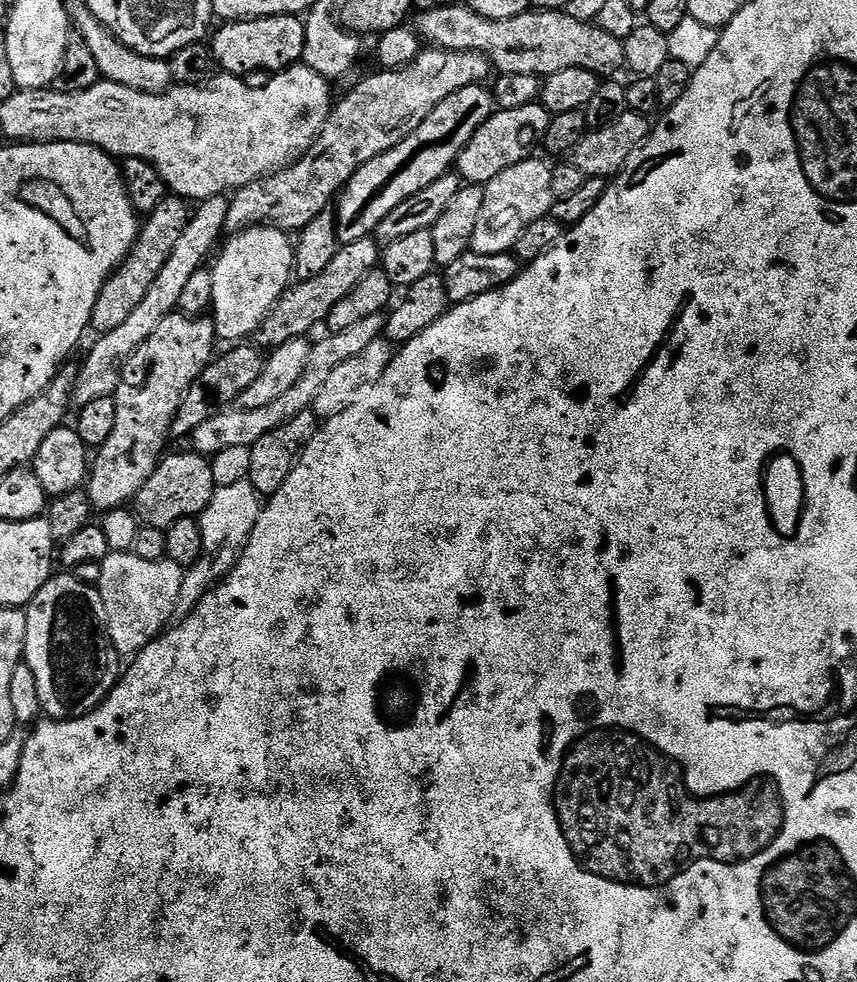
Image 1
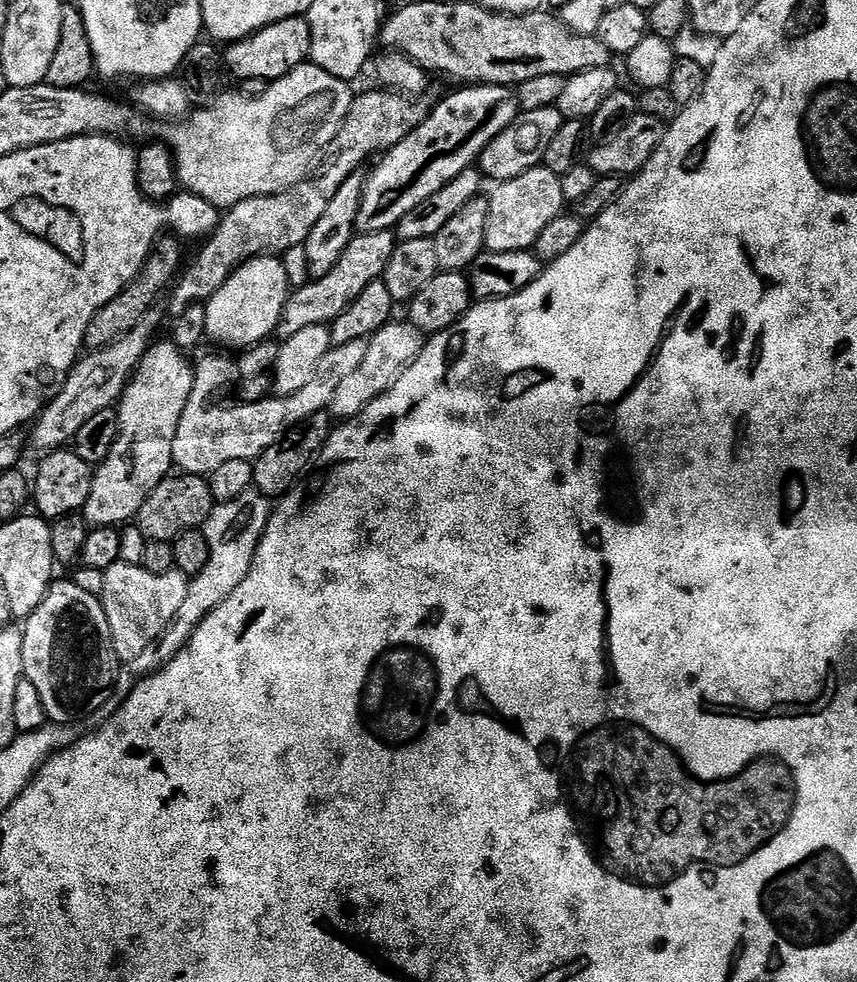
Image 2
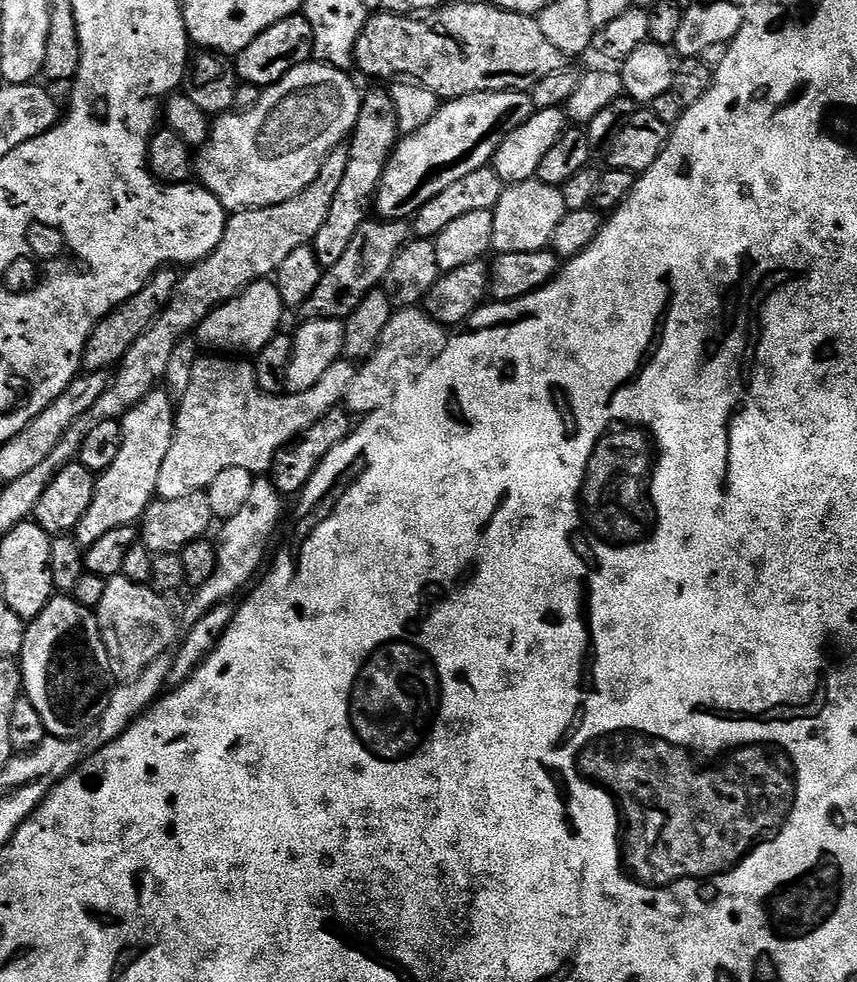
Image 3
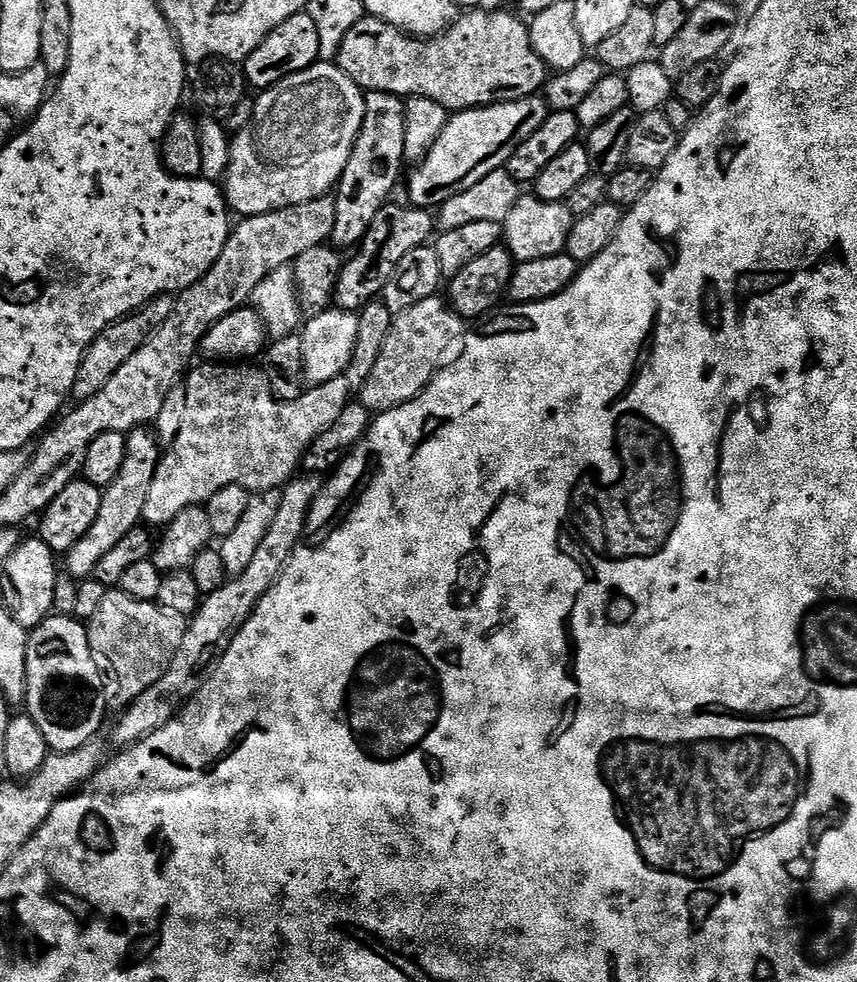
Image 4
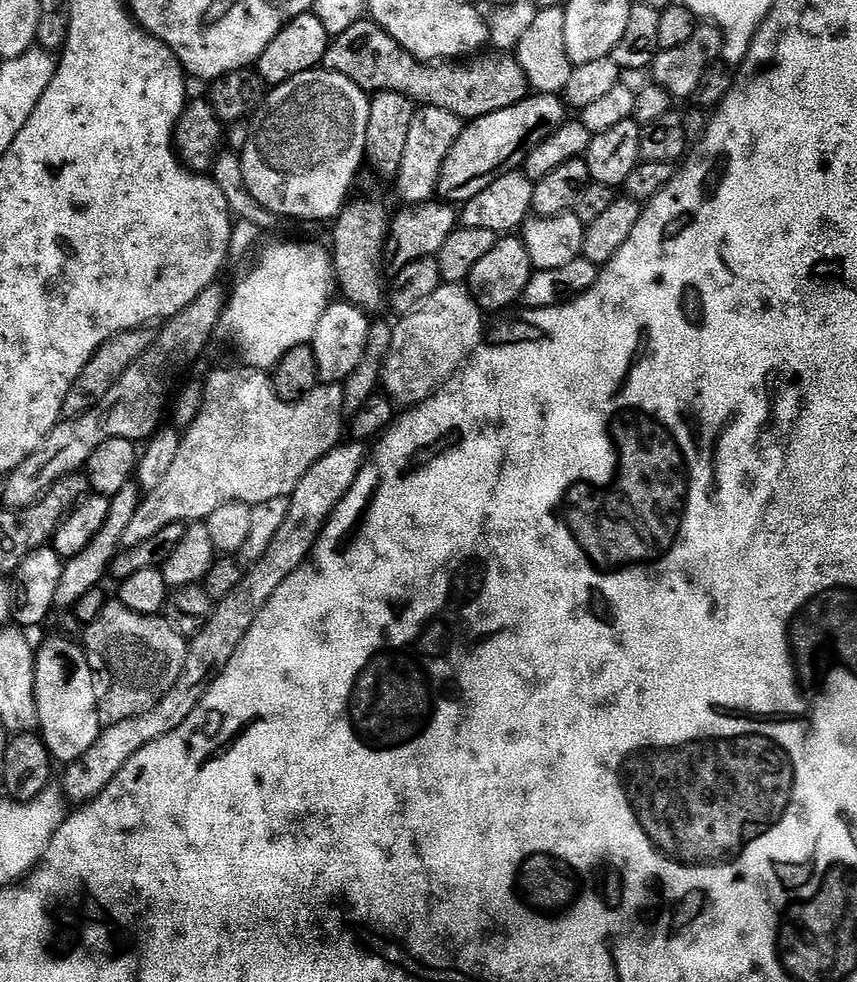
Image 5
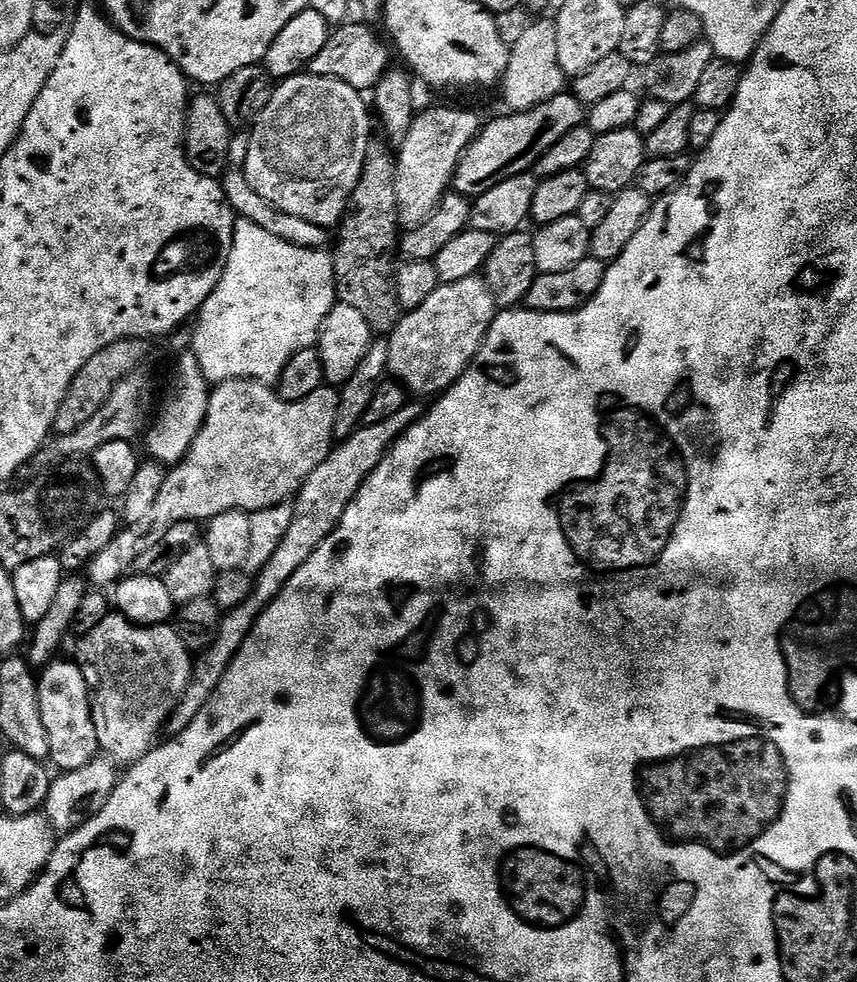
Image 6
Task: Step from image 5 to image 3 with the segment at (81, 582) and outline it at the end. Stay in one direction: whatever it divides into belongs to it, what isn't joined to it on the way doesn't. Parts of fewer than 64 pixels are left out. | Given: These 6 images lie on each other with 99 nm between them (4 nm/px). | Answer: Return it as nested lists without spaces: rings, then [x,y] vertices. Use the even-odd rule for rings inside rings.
[[[153,390],[122,417],[122,450],[118,450],[118,458],[114,458],[114,463],[95,477],[96,489],[90,510],[82,514],[82,522],[78,522],[74,533],[84,550],[94,546],[94,542],[98,542],[98,538],[102,538],[109,530],[136,524],[148,505],[157,499],[158,474],[162,474],[162,462],[166,462],[166,454],[170,454],[176,433],[176,413],[173,397],[167,391]]]

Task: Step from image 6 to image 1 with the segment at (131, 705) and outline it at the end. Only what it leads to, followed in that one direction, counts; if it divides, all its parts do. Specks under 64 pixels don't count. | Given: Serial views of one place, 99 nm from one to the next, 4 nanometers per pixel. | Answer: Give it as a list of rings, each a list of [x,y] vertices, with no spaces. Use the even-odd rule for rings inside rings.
[[[109,551],[108,557],[100,561],[100,566],[101,580],[98,587],[102,594],[102,606],[106,606],[108,633],[121,657],[131,658],[165,631],[166,625],[173,619],[171,616],[177,615],[176,603],[178,594],[182,594],[185,569],[173,560],[167,558],[148,560],[145,556],[136,555],[133,551]]]

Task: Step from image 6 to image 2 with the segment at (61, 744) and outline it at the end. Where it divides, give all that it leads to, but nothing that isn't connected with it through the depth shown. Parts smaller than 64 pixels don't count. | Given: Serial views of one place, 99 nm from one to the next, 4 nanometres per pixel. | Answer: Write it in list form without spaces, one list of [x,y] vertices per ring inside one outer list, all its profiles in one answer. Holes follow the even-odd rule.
[[[72,578],[57,579],[49,584],[48,592],[34,614],[23,621],[22,662],[24,663],[23,679],[29,680],[42,698],[49,721],[61,726],[72,726],[83,716],[96,712],[108,699],[113,699],[118,675],[116,652],[108,638],[108,623],[99,595],[86,593],[76,586]]]

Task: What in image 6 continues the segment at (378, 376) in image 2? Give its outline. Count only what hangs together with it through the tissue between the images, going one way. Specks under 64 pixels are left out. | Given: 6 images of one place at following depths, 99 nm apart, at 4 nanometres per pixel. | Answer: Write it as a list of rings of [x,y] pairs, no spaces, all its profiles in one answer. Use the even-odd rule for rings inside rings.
[[[480,276],[464,278],[462,282],[441,284],[434,290],[434,294],[430,294],[430,298],[426,298],[426,302],[422,302],[422,306],[418,306],[418,310],[404,312],[400,321],[396,323],[396,329],[387,337],[388,372],[391,379],[403,385],[413,397],[436,398],[447,392],[476,359],[476,354],[484,343],[484,336],[487,335],[488,327],[496,317],[497,311],[494,298]]]

